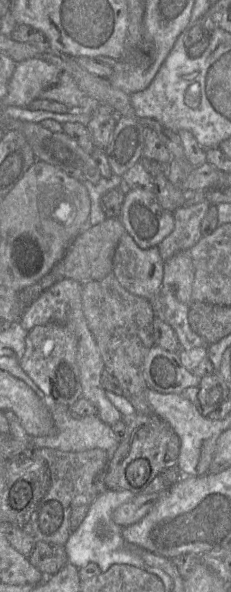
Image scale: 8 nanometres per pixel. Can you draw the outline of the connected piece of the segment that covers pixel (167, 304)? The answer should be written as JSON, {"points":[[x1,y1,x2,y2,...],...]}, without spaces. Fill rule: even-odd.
{"points":[[161,286,157,296,151,302,155,317,159,317,174,330,182,350,208,348,208,343,190,328,189,304,179,302,171,286]]}

